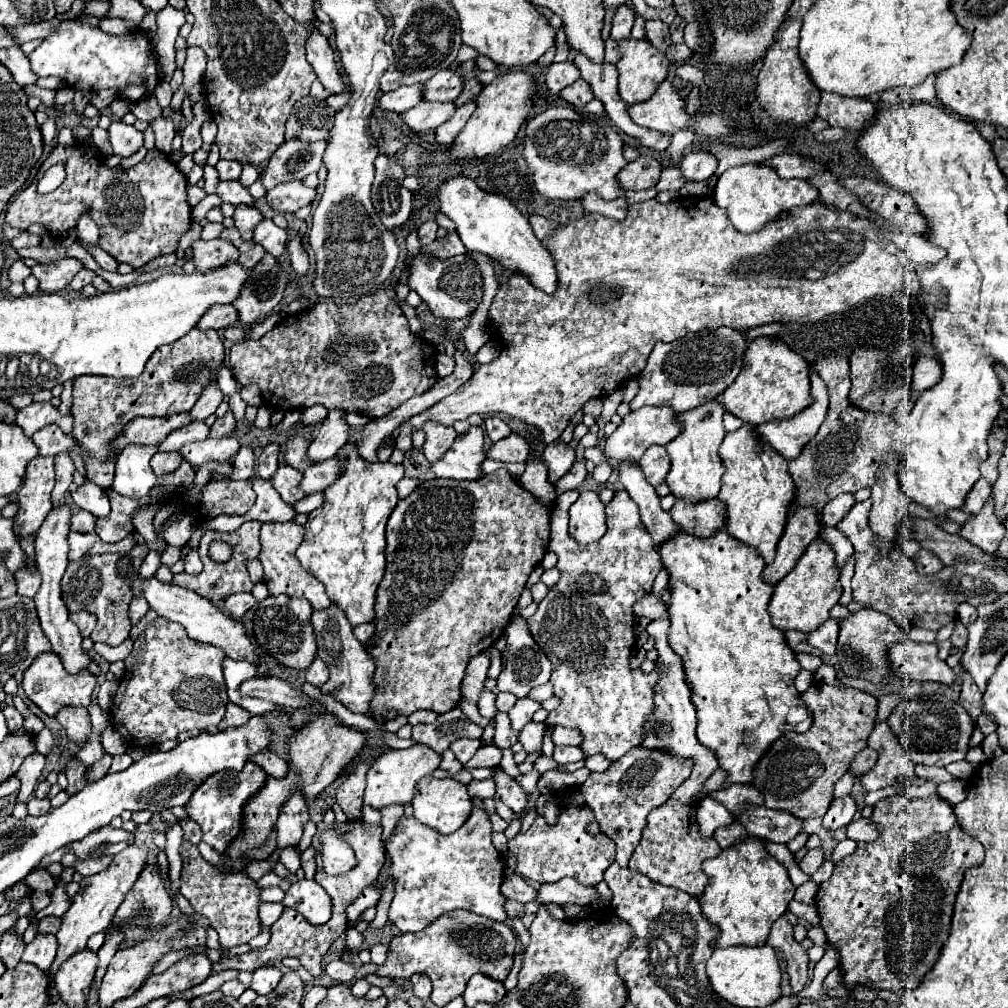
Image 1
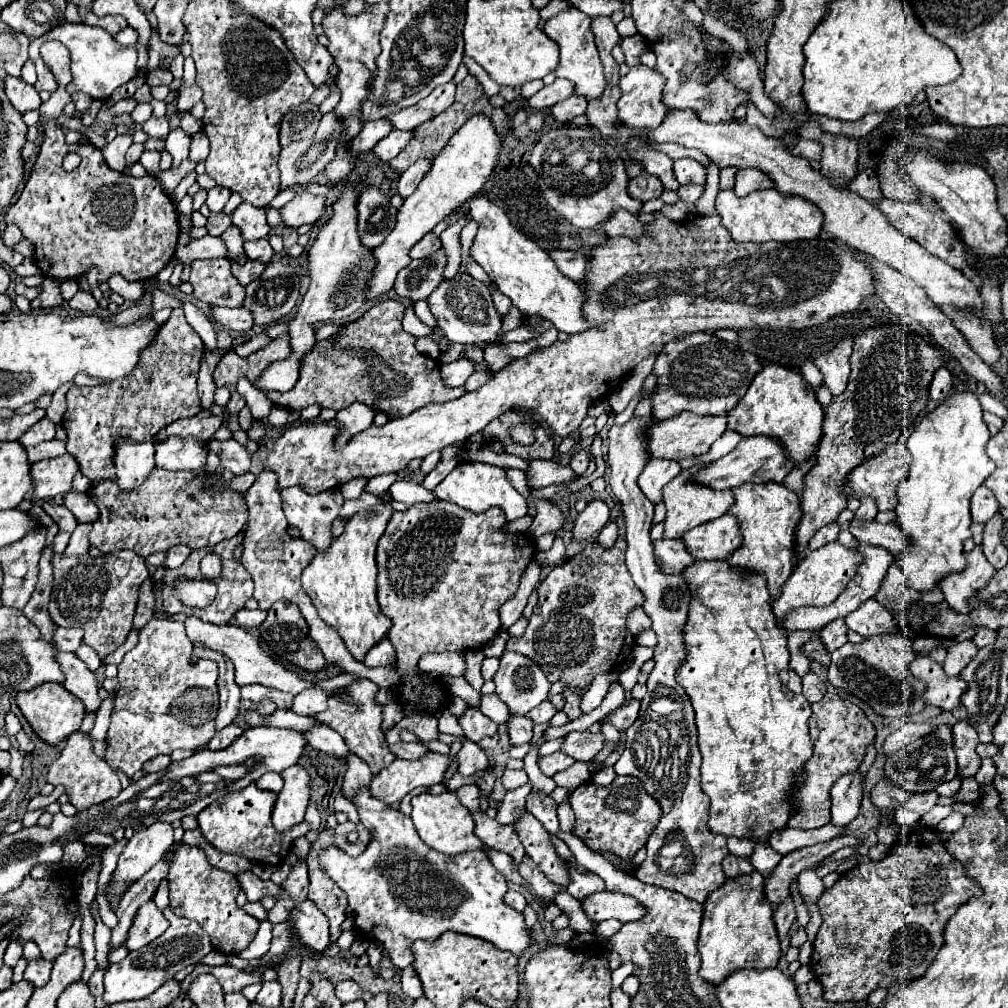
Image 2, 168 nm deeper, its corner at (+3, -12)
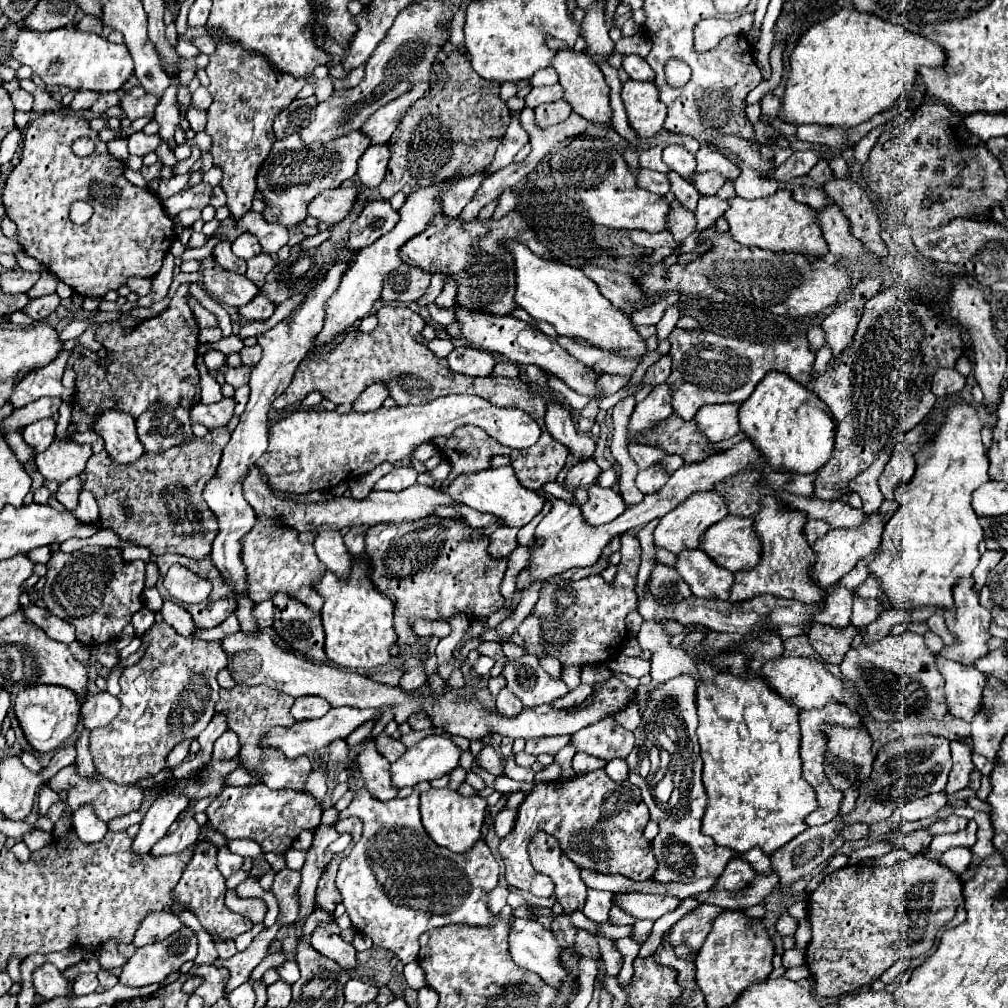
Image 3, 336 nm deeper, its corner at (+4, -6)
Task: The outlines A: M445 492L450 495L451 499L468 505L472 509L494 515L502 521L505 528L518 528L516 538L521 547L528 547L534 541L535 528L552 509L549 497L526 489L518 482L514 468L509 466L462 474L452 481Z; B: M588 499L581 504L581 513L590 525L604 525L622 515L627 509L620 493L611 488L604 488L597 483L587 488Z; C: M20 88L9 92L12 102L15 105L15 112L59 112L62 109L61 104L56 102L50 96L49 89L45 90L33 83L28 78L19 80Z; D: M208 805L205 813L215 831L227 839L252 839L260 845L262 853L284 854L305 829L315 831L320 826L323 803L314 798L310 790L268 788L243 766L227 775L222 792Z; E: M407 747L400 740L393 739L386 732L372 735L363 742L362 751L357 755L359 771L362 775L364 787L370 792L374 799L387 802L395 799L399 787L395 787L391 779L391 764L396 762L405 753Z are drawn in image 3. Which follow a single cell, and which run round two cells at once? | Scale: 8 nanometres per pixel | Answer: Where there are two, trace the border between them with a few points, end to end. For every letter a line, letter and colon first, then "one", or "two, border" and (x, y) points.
A: two, border (548, 501), (537, 514), (518, 529)
B: one
C: two, border (20, 88), (23, 88), (33, 96), (32, 110)
D: two, border (258, 782), (241, 785), (225, 786)
E: two, border (371, 737), (374, 739), (377, 752), (390, 764)

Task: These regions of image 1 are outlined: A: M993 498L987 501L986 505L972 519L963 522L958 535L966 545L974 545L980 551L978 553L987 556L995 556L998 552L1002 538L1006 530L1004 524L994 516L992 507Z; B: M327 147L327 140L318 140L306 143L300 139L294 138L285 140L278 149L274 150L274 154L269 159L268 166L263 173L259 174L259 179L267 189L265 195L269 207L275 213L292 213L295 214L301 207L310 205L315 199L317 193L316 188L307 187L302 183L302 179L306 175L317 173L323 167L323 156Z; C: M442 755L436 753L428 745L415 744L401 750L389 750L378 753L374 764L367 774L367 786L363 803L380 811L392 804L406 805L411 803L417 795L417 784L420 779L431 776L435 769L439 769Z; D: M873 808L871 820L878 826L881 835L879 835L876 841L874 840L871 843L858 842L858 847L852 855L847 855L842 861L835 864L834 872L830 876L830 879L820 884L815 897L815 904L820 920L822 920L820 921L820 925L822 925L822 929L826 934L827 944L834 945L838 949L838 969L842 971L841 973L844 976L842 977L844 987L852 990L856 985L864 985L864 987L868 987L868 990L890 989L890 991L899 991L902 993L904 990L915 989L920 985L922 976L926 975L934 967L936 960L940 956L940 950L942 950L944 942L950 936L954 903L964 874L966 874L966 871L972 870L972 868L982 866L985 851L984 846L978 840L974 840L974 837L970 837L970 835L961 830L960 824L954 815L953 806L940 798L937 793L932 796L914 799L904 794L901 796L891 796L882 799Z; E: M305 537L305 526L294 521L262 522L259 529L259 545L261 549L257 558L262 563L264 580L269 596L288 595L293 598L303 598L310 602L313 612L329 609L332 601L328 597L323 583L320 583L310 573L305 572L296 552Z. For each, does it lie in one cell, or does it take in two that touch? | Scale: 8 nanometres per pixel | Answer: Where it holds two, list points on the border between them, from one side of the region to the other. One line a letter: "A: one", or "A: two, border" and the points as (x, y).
A: one
B: two, border (300, 180), (295, 179), (282, 182), (268, 190)
C: one
D: one
E: one

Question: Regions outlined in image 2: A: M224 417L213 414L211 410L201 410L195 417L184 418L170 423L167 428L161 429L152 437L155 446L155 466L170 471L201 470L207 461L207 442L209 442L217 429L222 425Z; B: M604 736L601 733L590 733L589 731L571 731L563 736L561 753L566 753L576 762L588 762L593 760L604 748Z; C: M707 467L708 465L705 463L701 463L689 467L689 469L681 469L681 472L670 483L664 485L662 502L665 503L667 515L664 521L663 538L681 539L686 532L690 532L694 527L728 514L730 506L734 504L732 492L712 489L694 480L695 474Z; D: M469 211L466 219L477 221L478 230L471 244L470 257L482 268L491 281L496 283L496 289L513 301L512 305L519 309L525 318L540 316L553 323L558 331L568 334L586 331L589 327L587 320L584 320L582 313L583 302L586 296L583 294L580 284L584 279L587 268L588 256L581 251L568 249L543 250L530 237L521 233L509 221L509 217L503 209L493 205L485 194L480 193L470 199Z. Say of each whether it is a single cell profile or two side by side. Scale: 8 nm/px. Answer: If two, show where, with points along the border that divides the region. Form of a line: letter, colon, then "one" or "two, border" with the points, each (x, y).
A: two, border (154, 444), (171, 436), (193, 437), (205, 444)
B: one
C: one
D: two, border (546, 250), (545, 252), (556, 266), (566, 276), (579, 284)

